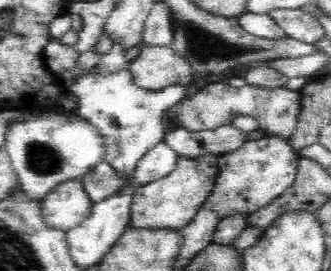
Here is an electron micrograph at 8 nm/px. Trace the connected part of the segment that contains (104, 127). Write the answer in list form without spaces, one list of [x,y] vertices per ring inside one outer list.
[[[54,38],[45,45],[43,58],[54,75],[71,76],[73,82],[68,88],[78,100],[72,116],[92,124],[101,133],[106,146],[105,161],[121,174],[133,173],[143,156],[163,140],[164,110],[203,86],[203,77],[208,74],[191,68],[187,82],[173,82],[169,86],[151,89],[136,84],[131,61],[117,70],[106,70],[99,64],[93,68],[83,68],[79,64],[81,53],[77,45]]]

